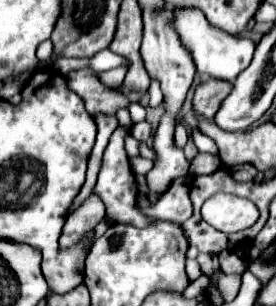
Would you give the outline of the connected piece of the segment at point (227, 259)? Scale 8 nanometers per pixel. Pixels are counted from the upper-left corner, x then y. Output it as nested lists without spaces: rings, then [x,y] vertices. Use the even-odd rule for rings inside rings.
[[[220,252],[220,268],[224,274],[242,274],[246,270],[244,258],[238,256],[236,252]]]

